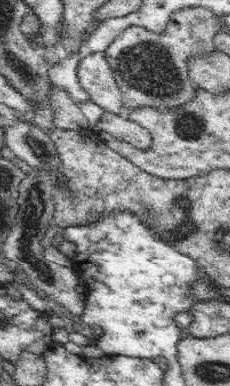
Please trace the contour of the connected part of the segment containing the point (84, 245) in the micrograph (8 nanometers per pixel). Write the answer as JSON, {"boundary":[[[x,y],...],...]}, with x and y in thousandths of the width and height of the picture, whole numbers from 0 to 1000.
{"boundary":[[[483,554],[457,560],[439,575],[404,585],[352,585],[352,591],[300,591],[287,622],[326,627],[343,658],[317,674],[317,694],[357,699],[357,718],[387,767],[370,782],[370,798],[348,824],[387,845],[439,845],[448,863],[413,876],[417,896],[439,902],[465,922],[526,920],[570,927],[665,930],[683,922],[765,922],[770,894],[787,876],[787,850],[770,850],[752,821],[770,808],[813,808],[813,798],[839,782],[796,767],[804,736],[848,715],[857,723],[857,681],[717,632],[670,601],[657,601],[626,580],[565,554]]]}

